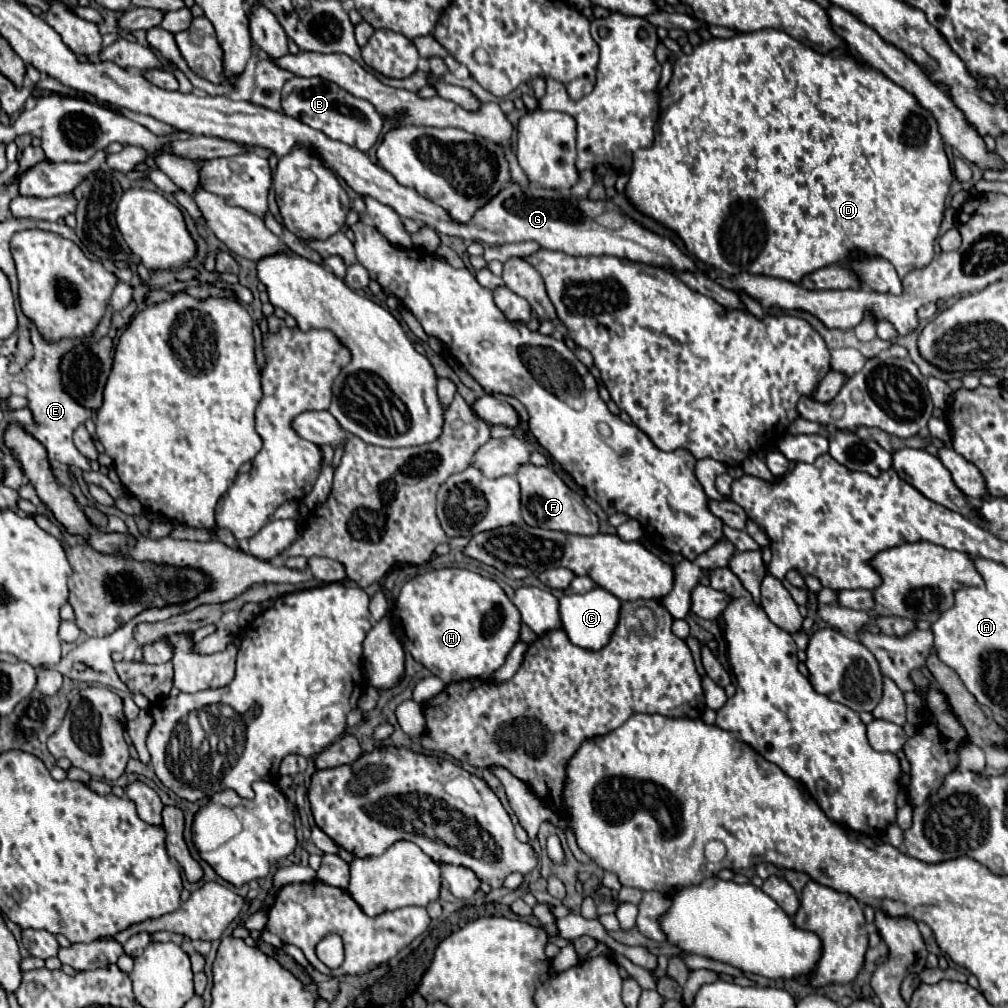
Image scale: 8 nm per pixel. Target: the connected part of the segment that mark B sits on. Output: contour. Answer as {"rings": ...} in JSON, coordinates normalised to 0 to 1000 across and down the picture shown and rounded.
{"rings":[[[291,76],[281,84],[281,96],[279,104],[283,114],[293,116],[307,126],[320,130],[324,136],[332,140],[340,140],[356,150],[366,150],[376,134],[378,134],[378,114],[372,110],[372,106],[366,100],[360,100],[342,88],[336,88],[336,84],[328,80],[320,80],[318,76]]]}

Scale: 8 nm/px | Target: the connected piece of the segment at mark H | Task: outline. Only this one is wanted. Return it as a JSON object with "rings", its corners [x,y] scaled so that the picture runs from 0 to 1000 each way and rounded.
{"rings":[[[434,564],[404,576],[388,606],[388,618],[390,628],[394,630],[398,640],[410,650],[410,654],[422,660],[432,672],[439,674],[441,678],[463,676],[467,672],[483,674],[501,658],[505,646],[515,636],[517,624],[515,604],[511,604],[509,596],[501,590],[501,586],[491,576],[463,564]]]}

